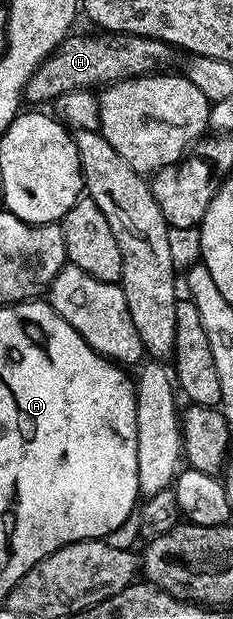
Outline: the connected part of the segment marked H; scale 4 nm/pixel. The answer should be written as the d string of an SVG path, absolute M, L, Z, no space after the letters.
M129 33L96 35L100 37L76 37L69 35L64 42L40 64L38 71L30 75L24 88L23 100L33 101L40 107L43 101L55 102L58 95L79 89L95 90L96 85L107 87L115 81L127 81L129 77L159 75L173 68L172 60L178 56L173 46L153 37L135 37Z

